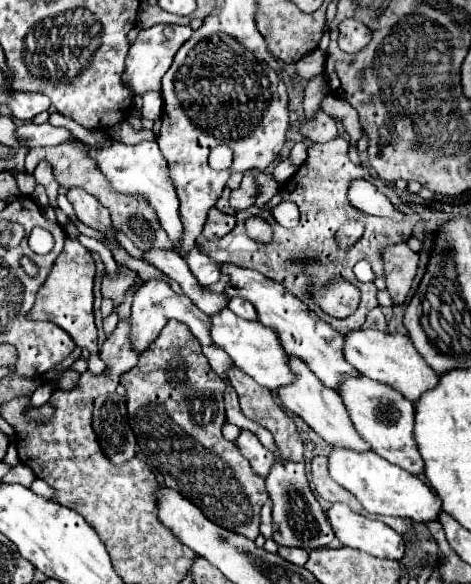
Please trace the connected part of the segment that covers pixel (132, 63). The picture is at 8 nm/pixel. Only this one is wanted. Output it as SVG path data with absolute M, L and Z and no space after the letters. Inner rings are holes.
M154 25L138 33L138 37L130 43L130 51L126 55L126 67L122 81L132 89L136 97L142 97L148 91L160 91L160 79L170 69L170 63L182 43L192 35L190 27L180 25Z

